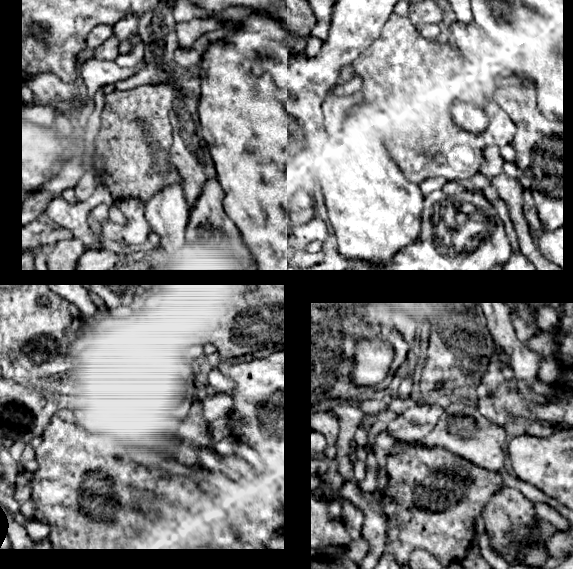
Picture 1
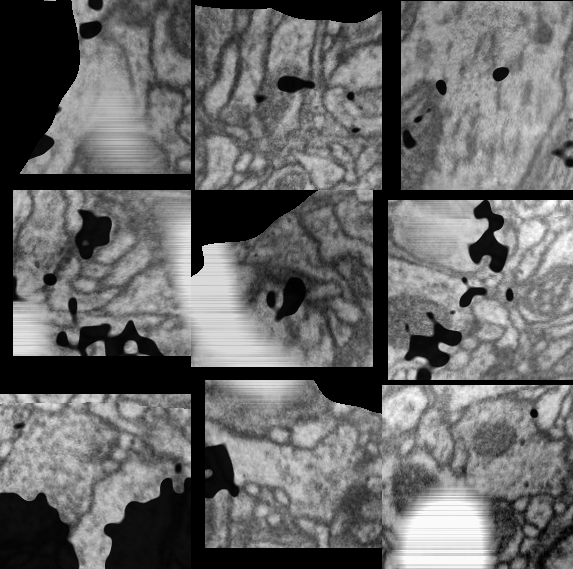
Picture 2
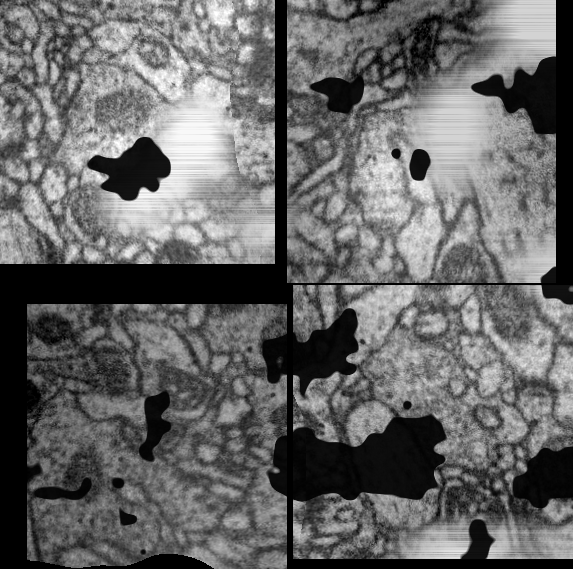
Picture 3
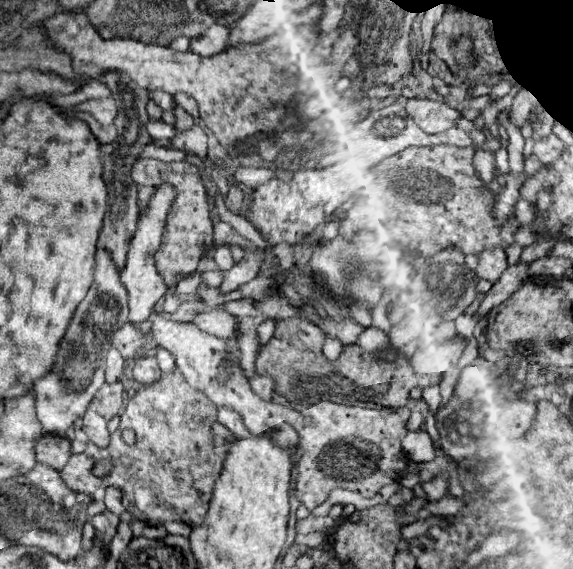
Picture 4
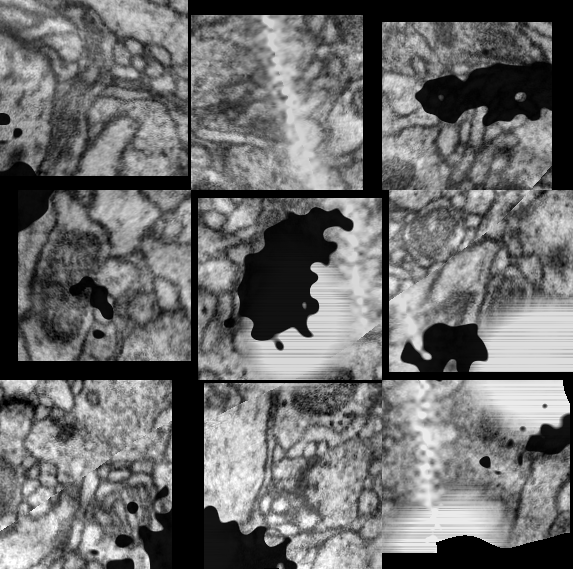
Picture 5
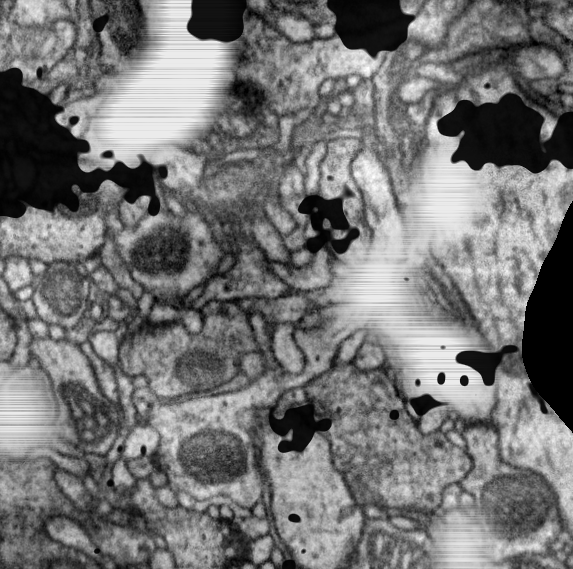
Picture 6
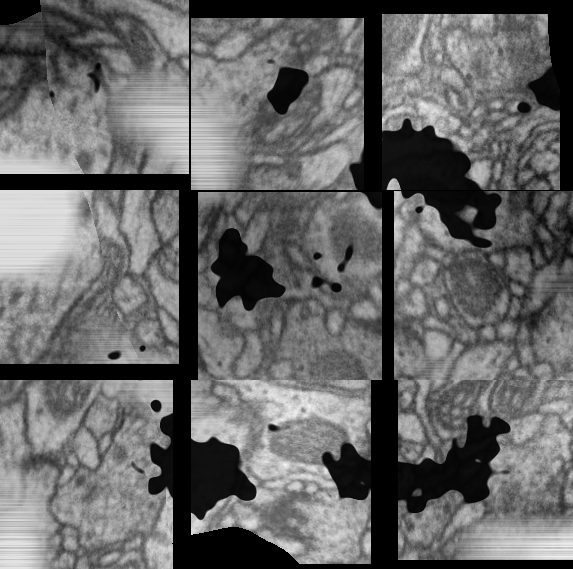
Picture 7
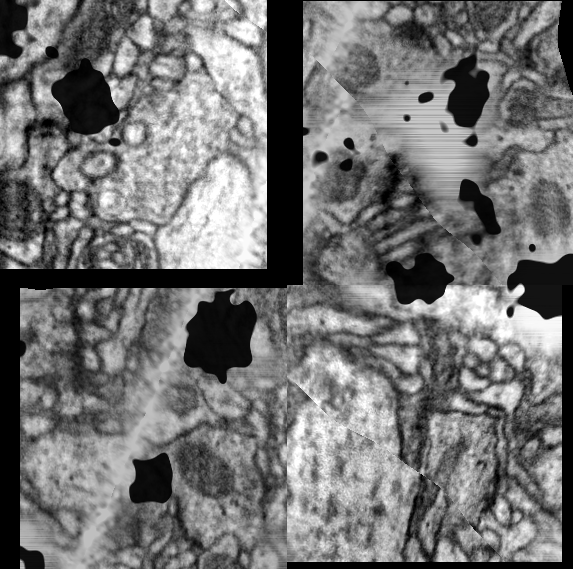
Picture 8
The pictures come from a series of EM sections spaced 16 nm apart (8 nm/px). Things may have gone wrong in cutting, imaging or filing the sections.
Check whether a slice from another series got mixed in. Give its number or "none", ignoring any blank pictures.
none

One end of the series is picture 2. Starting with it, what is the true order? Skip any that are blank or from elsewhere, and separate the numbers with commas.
2, 6, 7, 5, 4, 3, 8, 1

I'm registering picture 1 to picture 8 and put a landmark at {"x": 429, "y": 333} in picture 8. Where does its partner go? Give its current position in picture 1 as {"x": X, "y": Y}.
{"x": 165, "y": 10}

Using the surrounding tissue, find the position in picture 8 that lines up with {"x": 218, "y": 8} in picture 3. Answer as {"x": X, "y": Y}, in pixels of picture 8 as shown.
{"x": 113, "y": 355}

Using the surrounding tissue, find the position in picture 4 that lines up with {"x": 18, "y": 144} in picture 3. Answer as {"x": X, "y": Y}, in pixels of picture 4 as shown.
{"x": 537, "y": 229}

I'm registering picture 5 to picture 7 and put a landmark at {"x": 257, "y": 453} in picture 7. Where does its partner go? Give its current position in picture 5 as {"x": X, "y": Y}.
{"x": 281, "y": 414}

